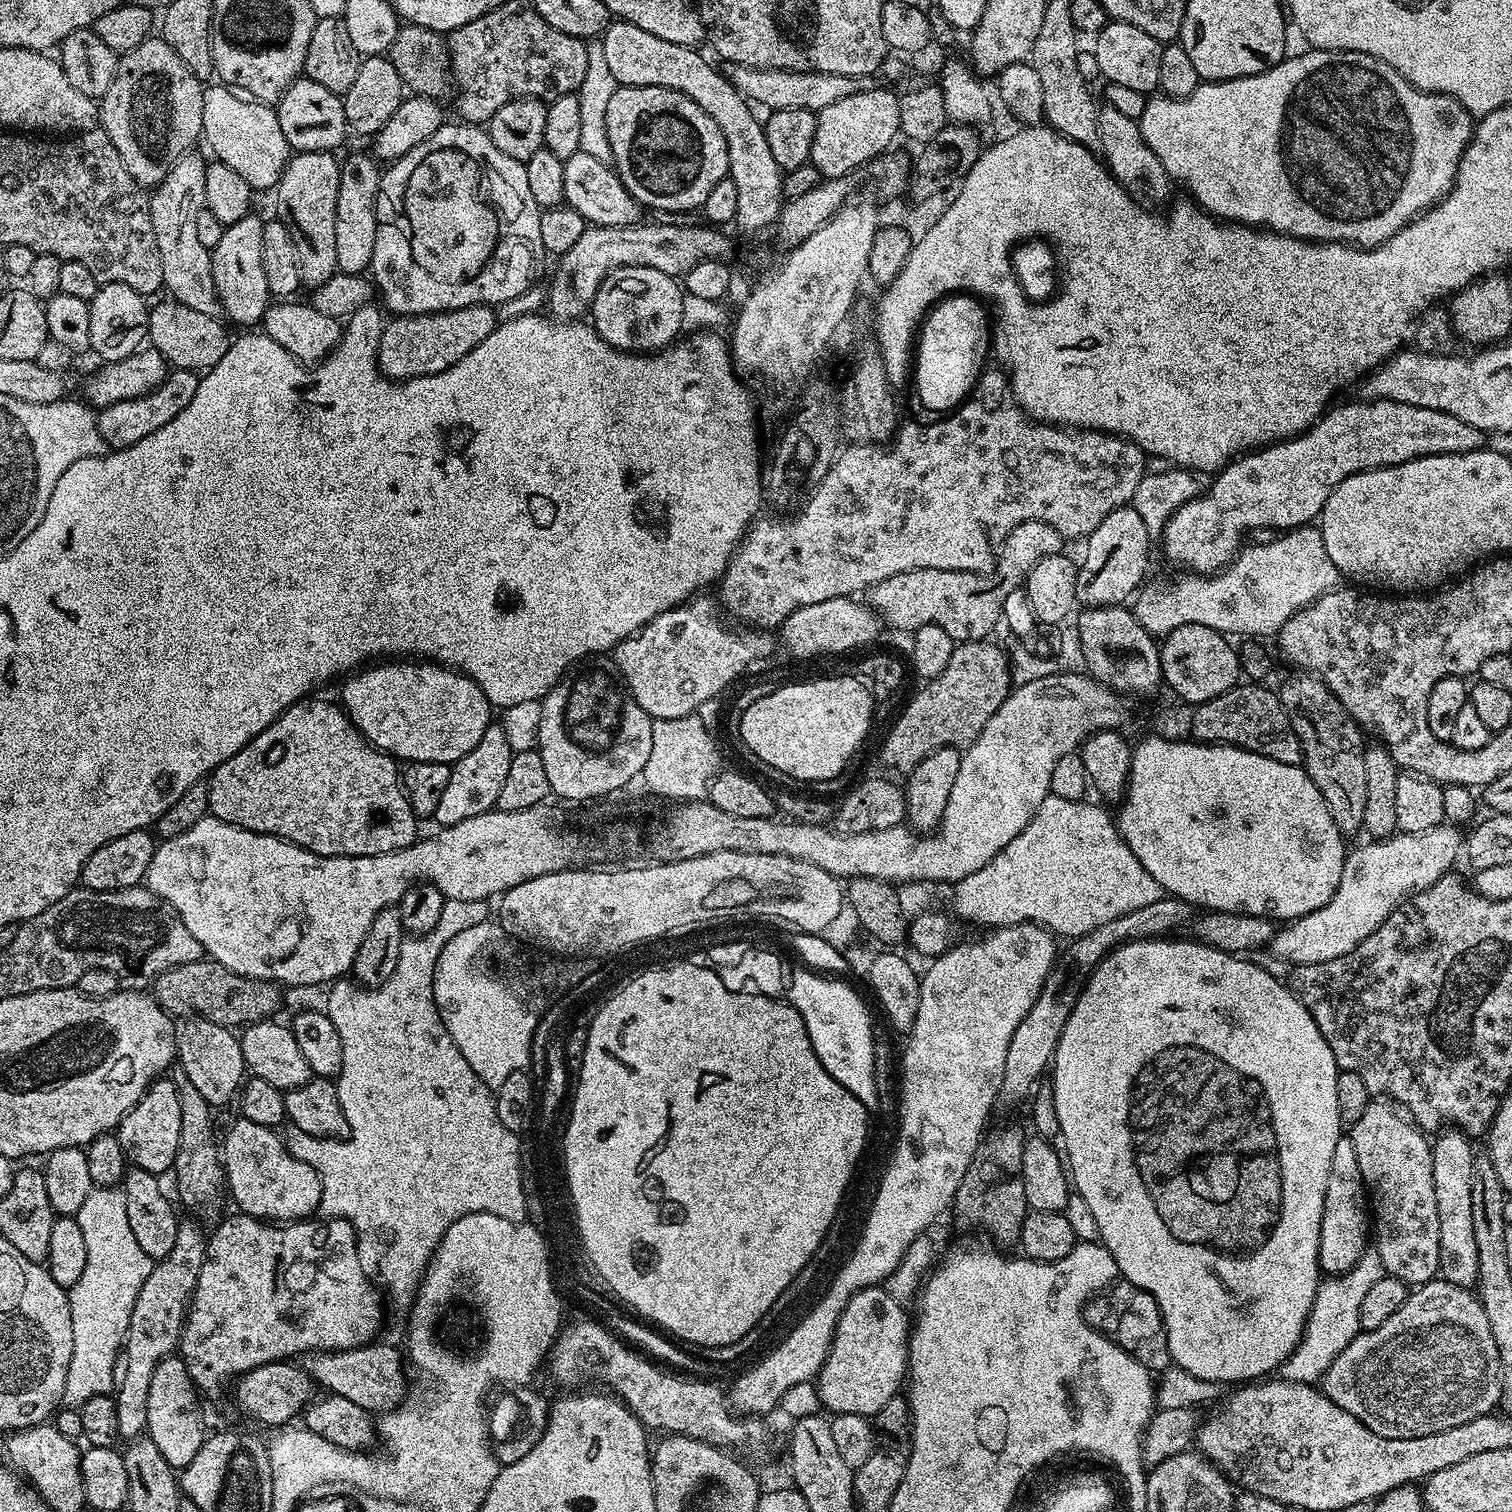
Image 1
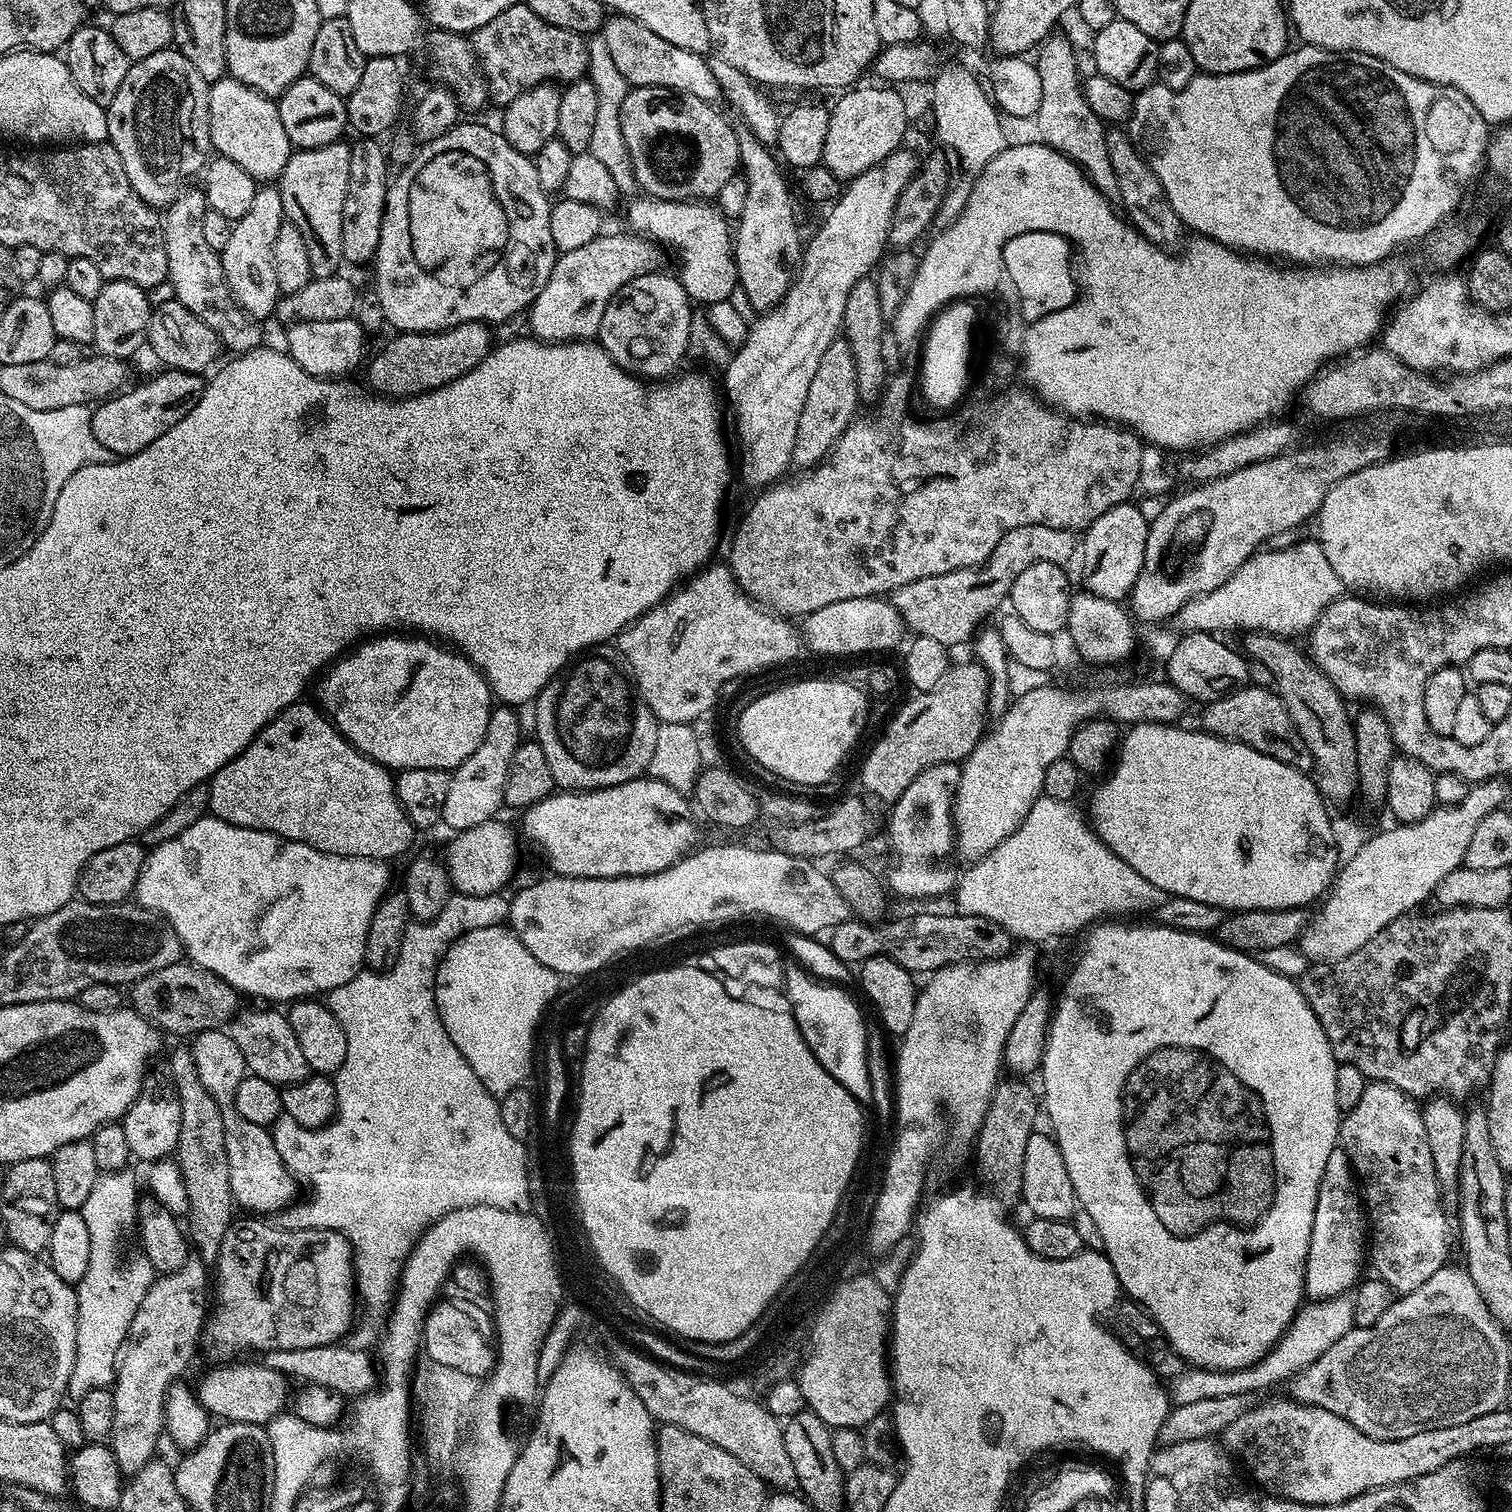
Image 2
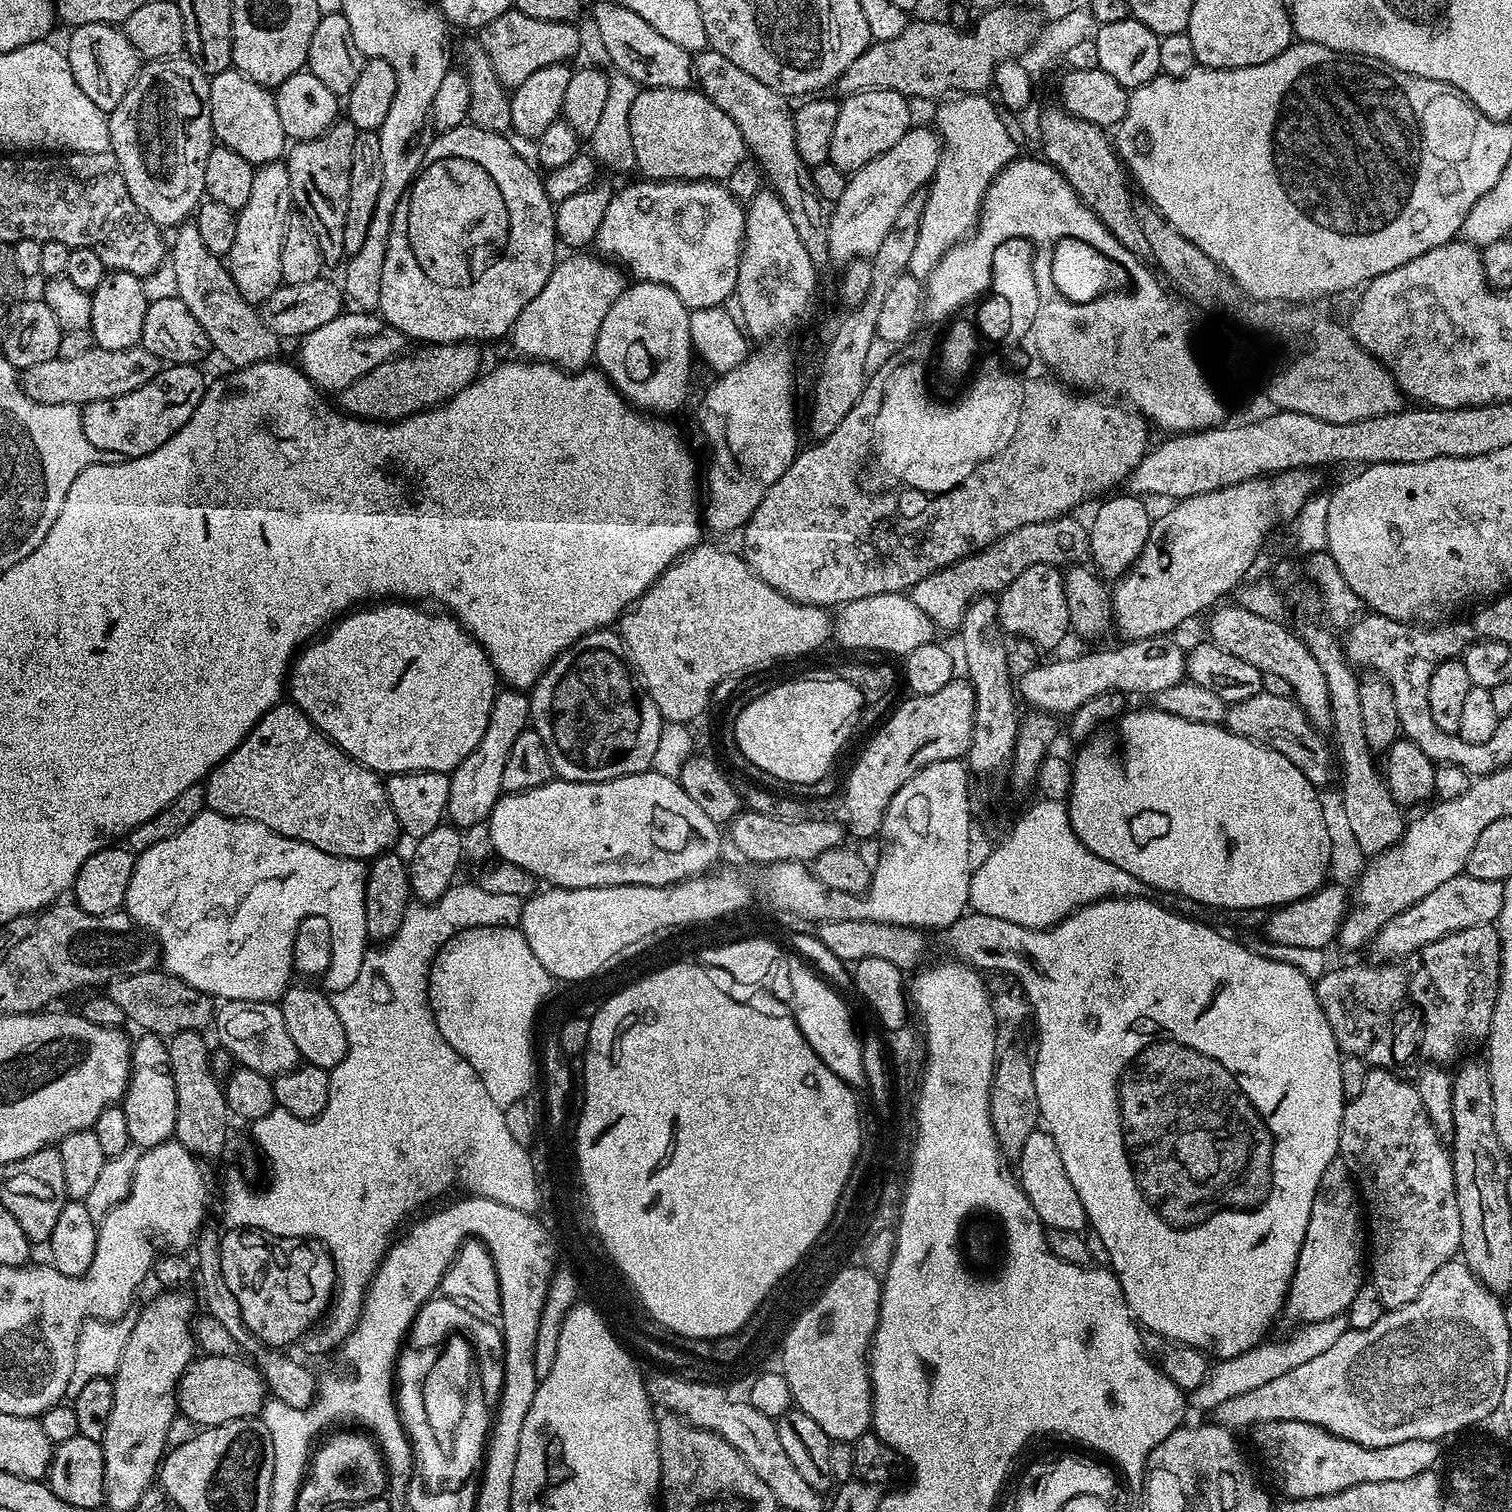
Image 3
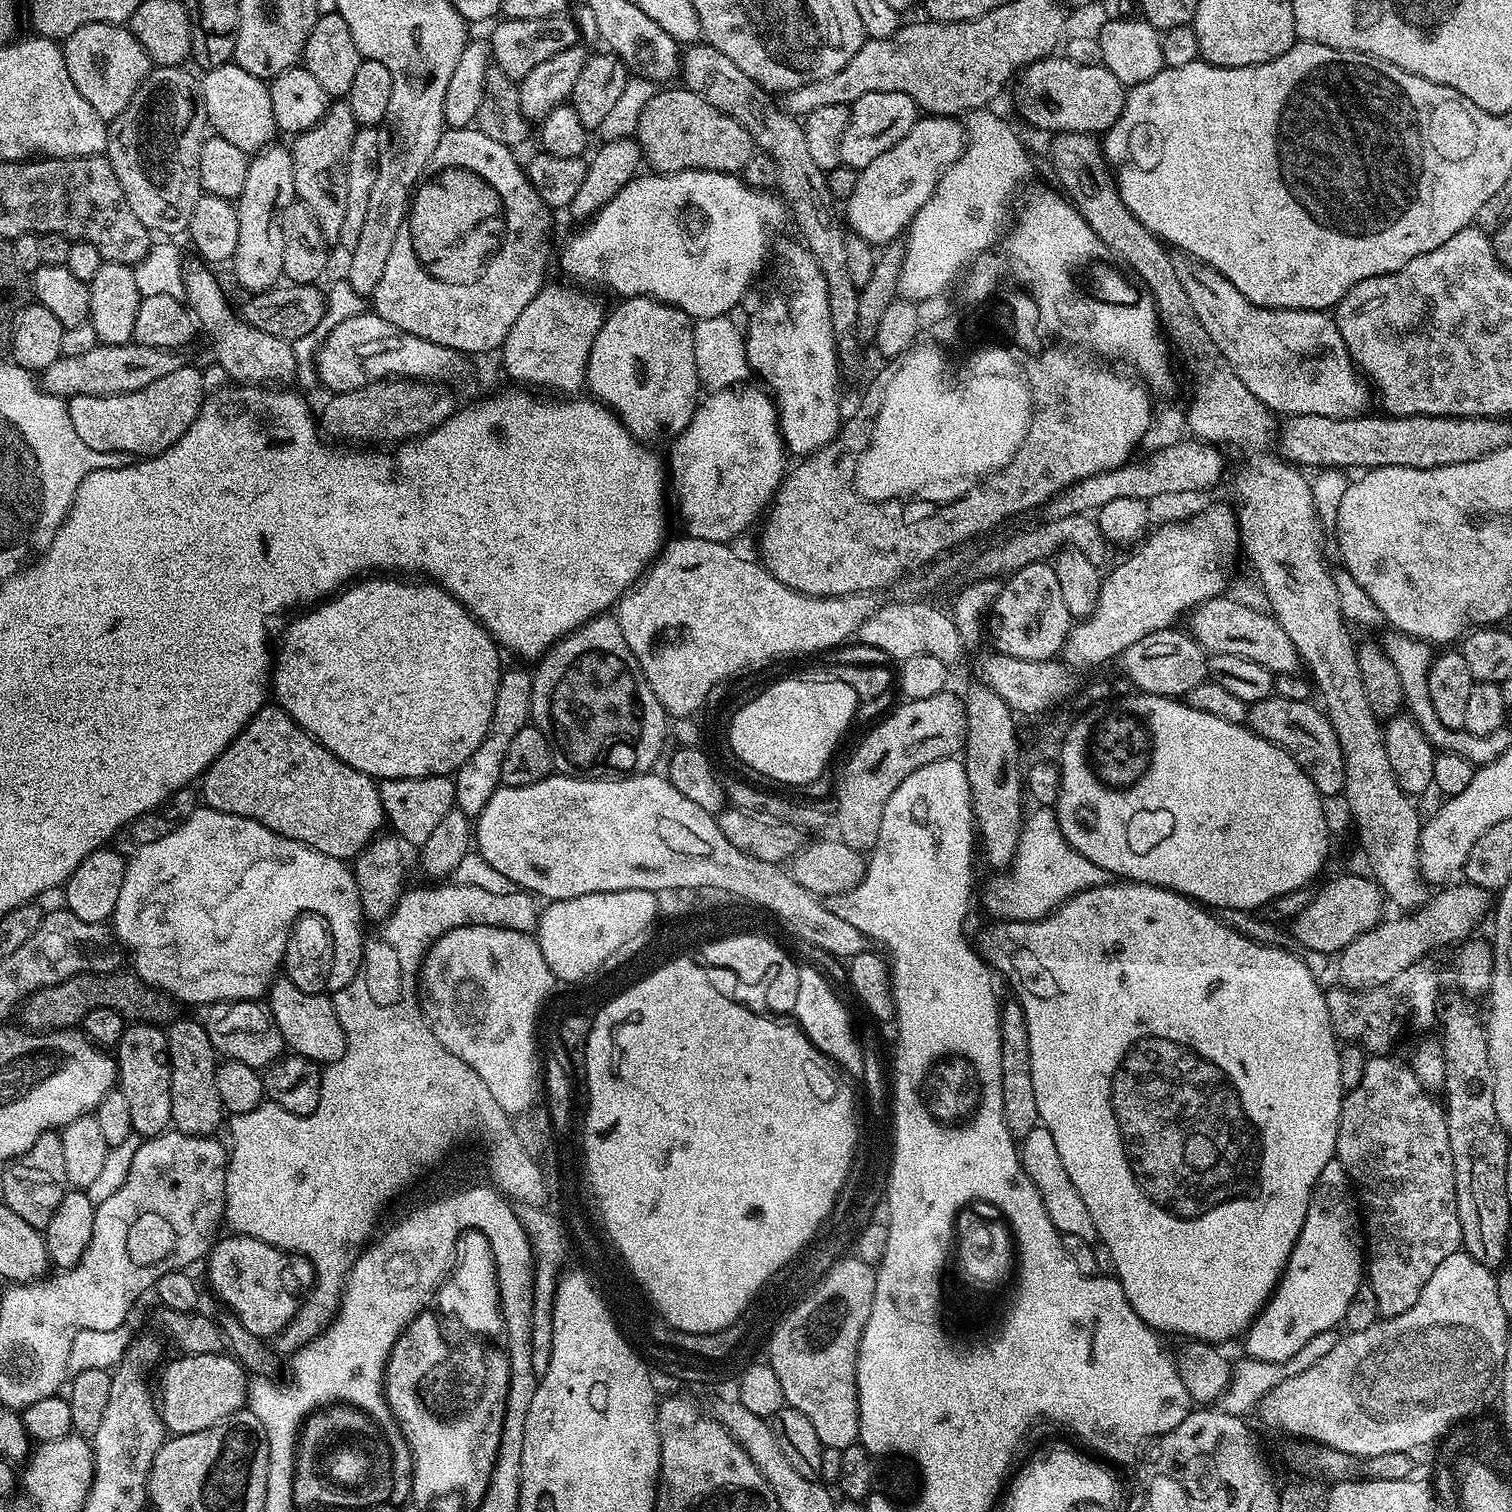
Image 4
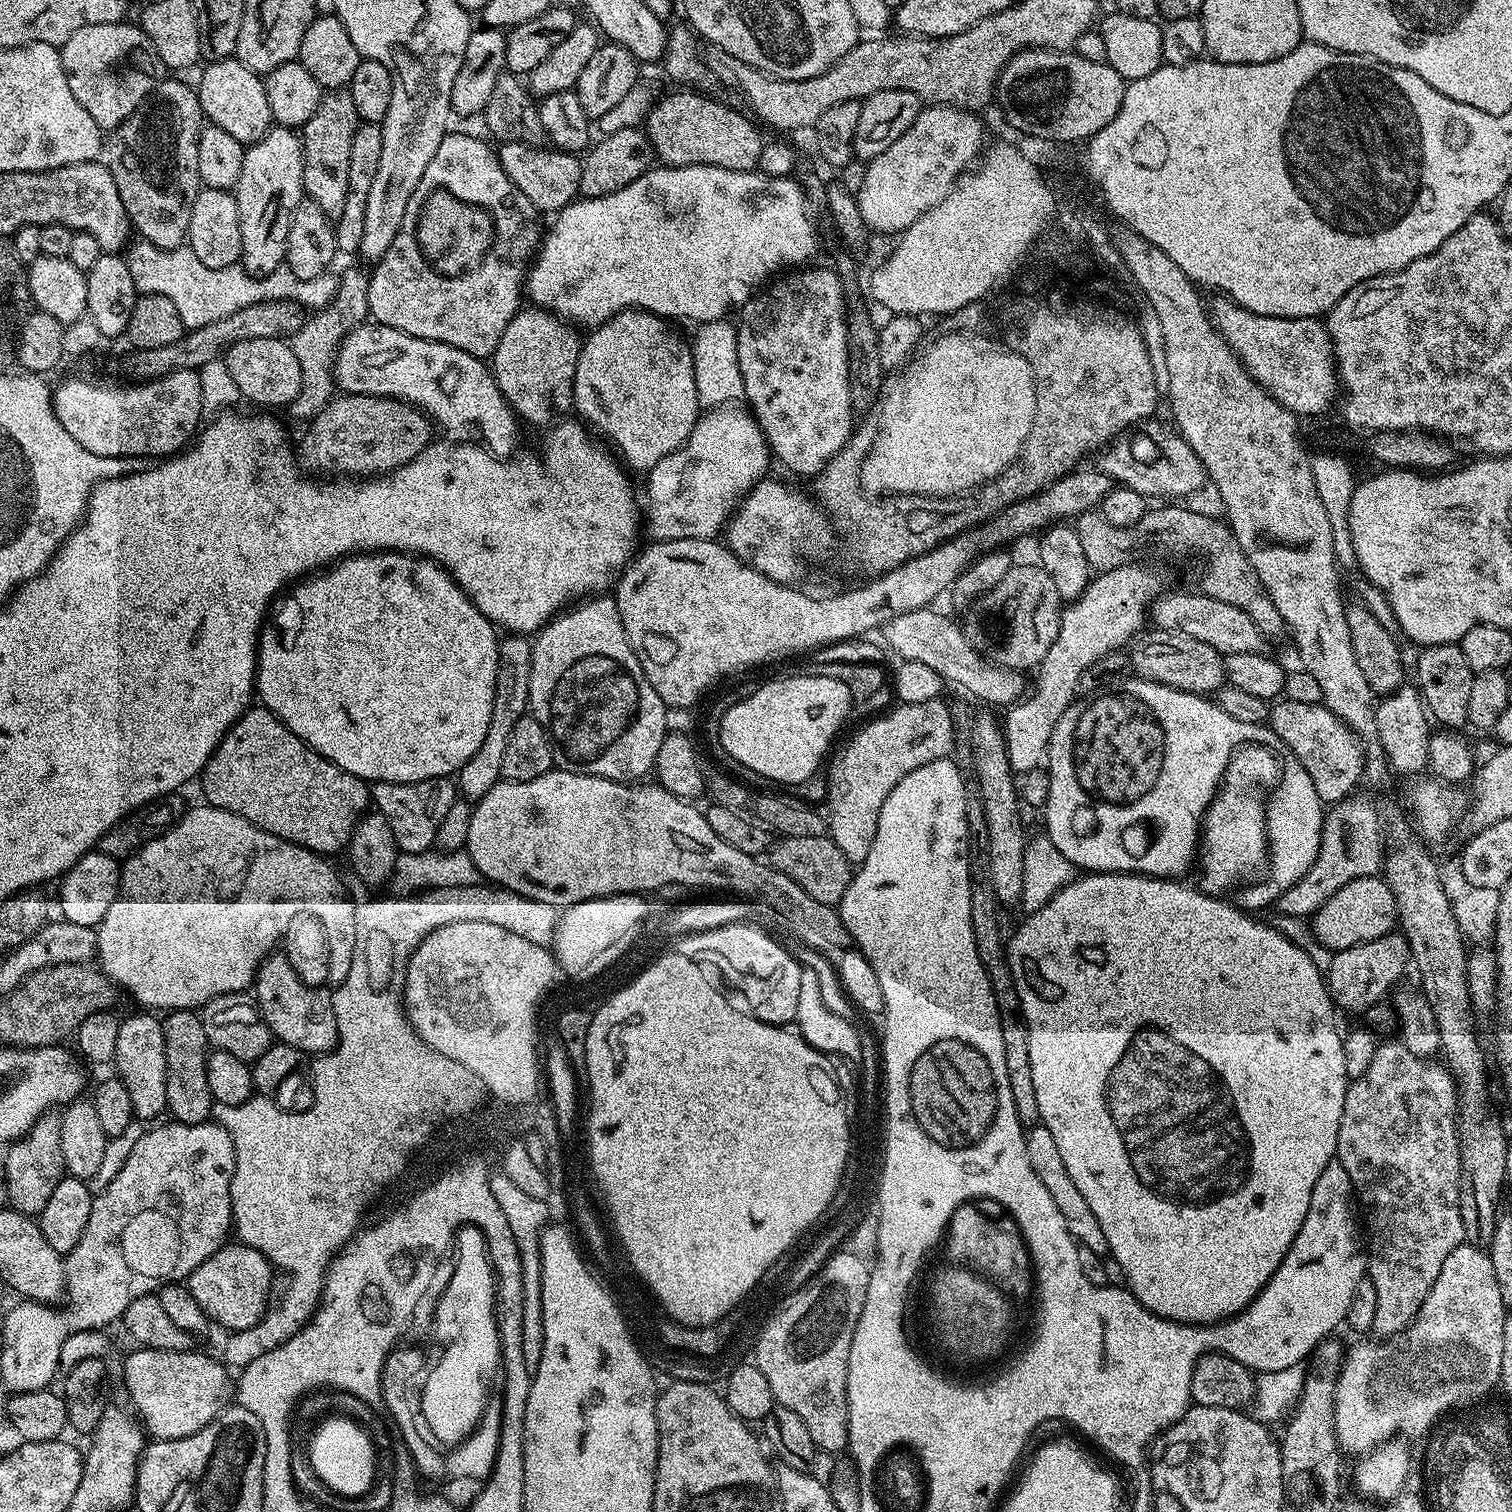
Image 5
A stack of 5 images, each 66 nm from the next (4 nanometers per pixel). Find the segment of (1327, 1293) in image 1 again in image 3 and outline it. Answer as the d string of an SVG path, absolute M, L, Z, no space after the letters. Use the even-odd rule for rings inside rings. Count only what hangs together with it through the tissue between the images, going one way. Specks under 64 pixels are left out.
M1334 1316L1322 1322L1299 1325L1295 1331L1296 1333L1289 1340L1284 1340L1281 1344L1264 1342L1229 1360L1217 1359L1209 1367L1207 1378L1191 1389L1191 1407L1193 1404L1196 1408L1211 1410L1238 1394L1246 1394L1246 1390L1255 1390L1265 1382L1270 1382L1270 1378L1287 1374L1289 1370L1302 1366L1302 1362L1310 1362L1310 1358L1318 1358L1318 1354L1330 1350L1330 1346L1334 1346L1334 1342L1338 1342L1338 1338L1342 1338L1342 1334L1349 1331L1349 1326L1344 1316Z

